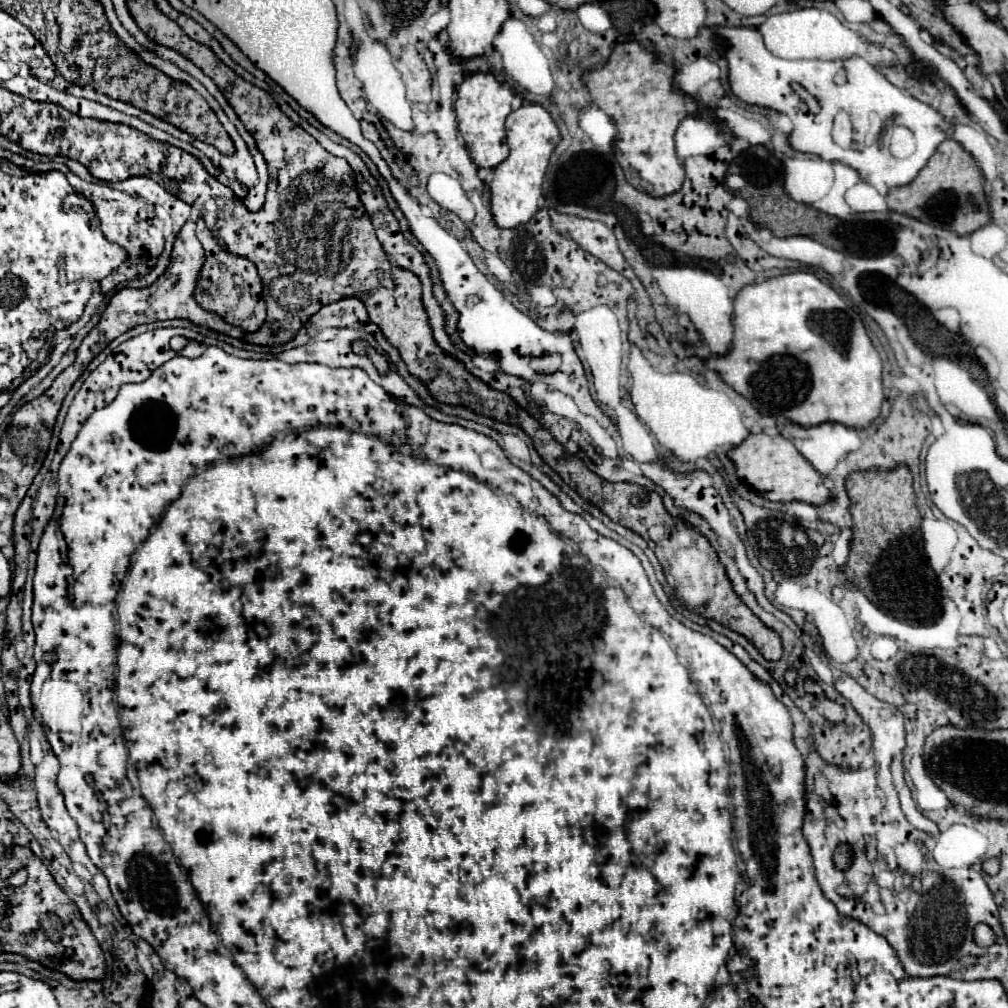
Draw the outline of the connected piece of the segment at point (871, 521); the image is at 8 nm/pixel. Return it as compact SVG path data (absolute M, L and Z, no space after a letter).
M907 466L895 470L865 470L847 476L847 492L851 498L853 514L853 544L849 562L845 566L847 580L857 586L875 606L887 610L887 614L905 622L933 624L941 616L941 588L937 576L927 562L921 538L921 516L915 504L915 492Z

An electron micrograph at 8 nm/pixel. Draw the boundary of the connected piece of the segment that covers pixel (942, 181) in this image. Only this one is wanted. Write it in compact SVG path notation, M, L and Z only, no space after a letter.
M949 138L937 148L929 164L919 172L913 182L909 182L907 186L893 188L885 200L889 210L893 212L913 216L933 226L955 230L957 234L971 234L977 228L989 224L991 220L987 196L983 192L983 182L985 178L977 168L973 156L965 152L957 140Z

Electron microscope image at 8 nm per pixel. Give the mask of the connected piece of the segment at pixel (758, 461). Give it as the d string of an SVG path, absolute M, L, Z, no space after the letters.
M749 434L749 438L733 448L729 452L729 458L737 466L737 476L745 480L749 486L753 486L757 492L761 492L763 498L775 500L775 502L809 502L815 506L821 506L829 502L829 490L823 484L823 476L805 460L805 456L799 454L799 450L793 446L791 440L783 438L781 434L769 436L769 434Z

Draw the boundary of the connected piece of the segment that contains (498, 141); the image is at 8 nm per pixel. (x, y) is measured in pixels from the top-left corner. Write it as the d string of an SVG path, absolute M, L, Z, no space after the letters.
M475 72L465 76L457 90L455 112L459 132L467 142L471 158L479 168L495 168L509 156L509 146L505 142L505 118L511 112L513 96L513 90L499 82L491 72Z

